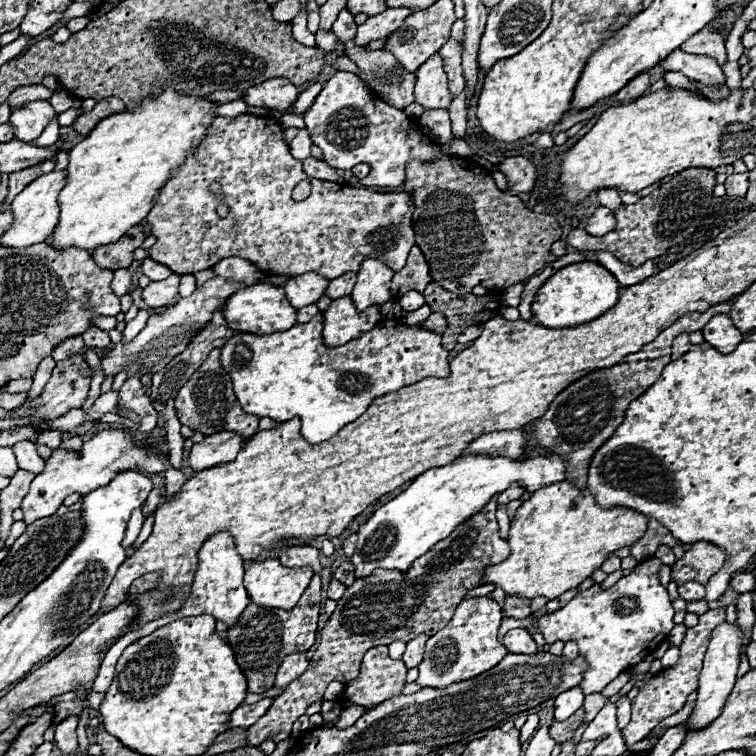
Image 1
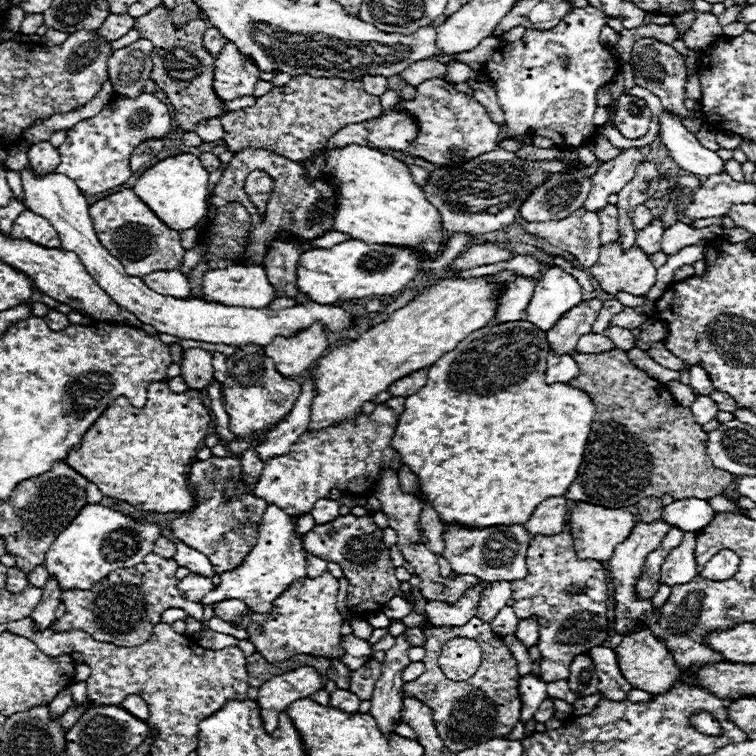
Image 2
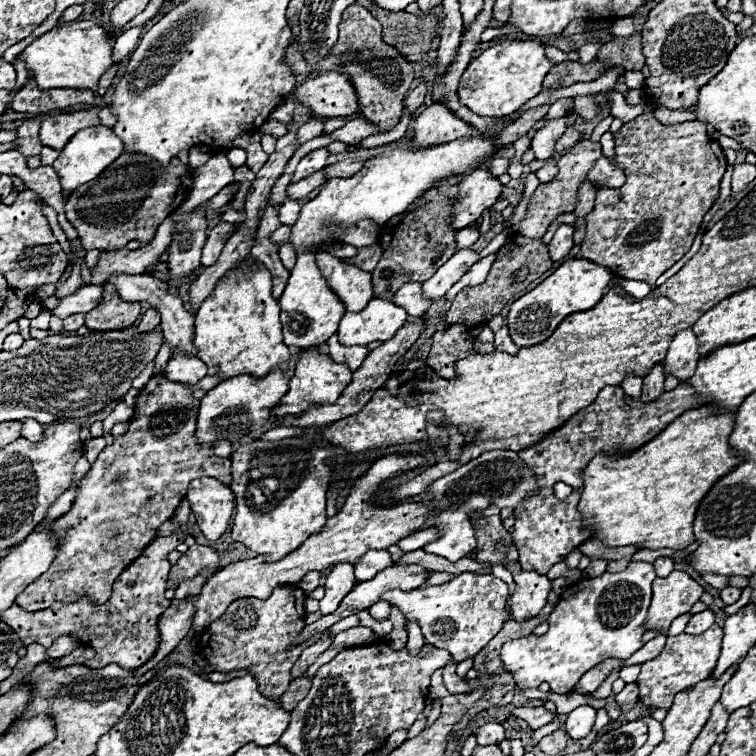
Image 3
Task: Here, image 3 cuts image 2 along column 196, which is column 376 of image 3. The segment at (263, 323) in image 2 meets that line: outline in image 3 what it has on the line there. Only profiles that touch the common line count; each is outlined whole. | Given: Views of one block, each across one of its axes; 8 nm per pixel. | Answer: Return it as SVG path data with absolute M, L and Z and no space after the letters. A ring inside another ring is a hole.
M374 298L364 310L346 312L336 334L344 346L366 346L376 340L384 342L402 328L406 318L408 314L404 308L382 298Z

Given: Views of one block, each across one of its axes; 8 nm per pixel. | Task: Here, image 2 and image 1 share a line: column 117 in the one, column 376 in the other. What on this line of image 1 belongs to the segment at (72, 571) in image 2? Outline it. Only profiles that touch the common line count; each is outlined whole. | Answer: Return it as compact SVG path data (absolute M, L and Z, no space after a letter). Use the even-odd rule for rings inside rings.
M540 454L516 462L510 458L464 456L442 468L430 468L418 476L404 492L378 508L358 528L358 544L350 558L356 578L370 576L376 568L406 570L418 556L426 554L436 542L444 540L460 522L480 512L496 492L504 492L512 482L536 492L548 484L566 478L566 458L558 454Z

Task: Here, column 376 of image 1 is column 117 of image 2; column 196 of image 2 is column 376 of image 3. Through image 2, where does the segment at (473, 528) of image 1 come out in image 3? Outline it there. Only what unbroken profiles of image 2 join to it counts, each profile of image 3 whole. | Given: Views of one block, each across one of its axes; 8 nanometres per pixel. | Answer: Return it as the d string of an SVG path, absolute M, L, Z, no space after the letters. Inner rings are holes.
M380 600L368 608L368 612L376 618L376 620L388 619L391 612L391 605L388 602Z

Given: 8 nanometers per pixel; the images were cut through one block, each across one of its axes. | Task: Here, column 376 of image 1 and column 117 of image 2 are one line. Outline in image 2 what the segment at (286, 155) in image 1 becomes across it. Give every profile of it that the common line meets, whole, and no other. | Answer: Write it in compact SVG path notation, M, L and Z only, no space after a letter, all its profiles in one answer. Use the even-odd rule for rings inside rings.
M130 188L110 194L90 206L90 216L100 242L116 256L130 276L146 276L156 270L178 268L184 256L180 232L168 228Z

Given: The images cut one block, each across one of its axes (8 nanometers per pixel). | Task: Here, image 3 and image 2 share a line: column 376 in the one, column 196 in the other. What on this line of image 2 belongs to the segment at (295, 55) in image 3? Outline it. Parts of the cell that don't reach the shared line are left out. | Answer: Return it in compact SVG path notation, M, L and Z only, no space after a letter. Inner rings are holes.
M164 6L154 8L152 12L136 20L136 30L142 38L148 38L154 44L152 50L152 80L166 94L170 106L174 108L174 122L184 132L194 132L200 120L216 118L226 112L226 102L220 100L214 92L214 56L202 46L202 34L206 30L204 20L192 20L182 30L176 30Z

